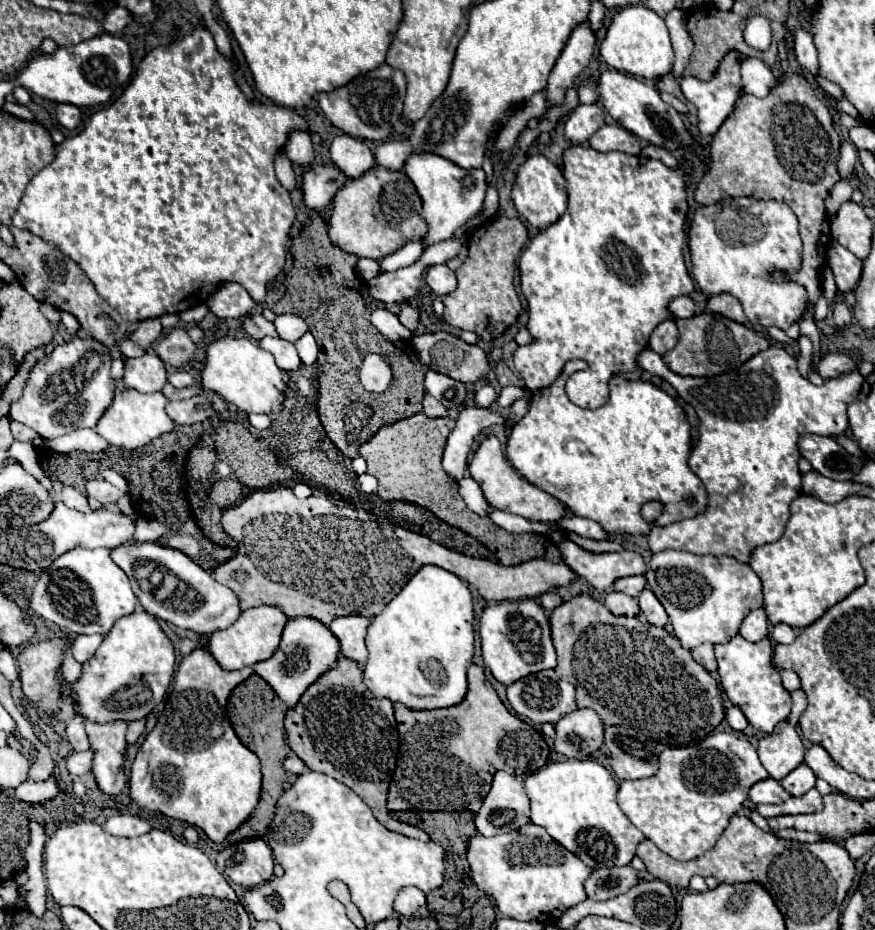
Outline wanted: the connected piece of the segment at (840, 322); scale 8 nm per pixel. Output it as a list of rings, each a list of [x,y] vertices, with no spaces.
[[[836,301],[834,307],[832,307],[832,311],[834,311],[834,321],[836,321],[838,327],[844,327],[844,325],[850,323],[850,319],[852,319],[852,311],[850,311],[842,301]]]

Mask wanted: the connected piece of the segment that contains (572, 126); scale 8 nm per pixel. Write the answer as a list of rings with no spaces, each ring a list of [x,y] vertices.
[[[578,105],[564,125],[564,133],[572,143],[584,143],[604,125],[604,111],[594,105]]]

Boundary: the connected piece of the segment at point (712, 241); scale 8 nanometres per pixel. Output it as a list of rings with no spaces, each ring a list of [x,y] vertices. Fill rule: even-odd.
[[[726,197],[714,205],[700,207],[694,213],[694,219],[690,223],[688,231],[688,245],[690,245],[690,255],[692,255],[692,275],[694,281],[698,283],[700,291],[706,297],[714,297],[720,293],[730,293],[734,295],[740,303],[742,309],[748,317],[748,321],[754,327],[778,327],[786,331],[794,321],[802,319],[802,313],[806,309],[808,293],[804,287],[798,283],[774,283],[768,279],[768,271],[772,267],[794,271],[800,265],[802,257],[802,241],[798,235],[798,219],[794,211],[782,203],[782,201],[762,201],[754,197]]]

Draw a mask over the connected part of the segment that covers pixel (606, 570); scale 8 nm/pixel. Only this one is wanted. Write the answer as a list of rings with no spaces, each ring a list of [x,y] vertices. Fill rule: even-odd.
[[[572,541],[558,543],[562,563],[566,563],[572,573],[598,591],[606,591],[620,577],[644,575],[646,563],[634,551],[620,553],[586,553]]]

